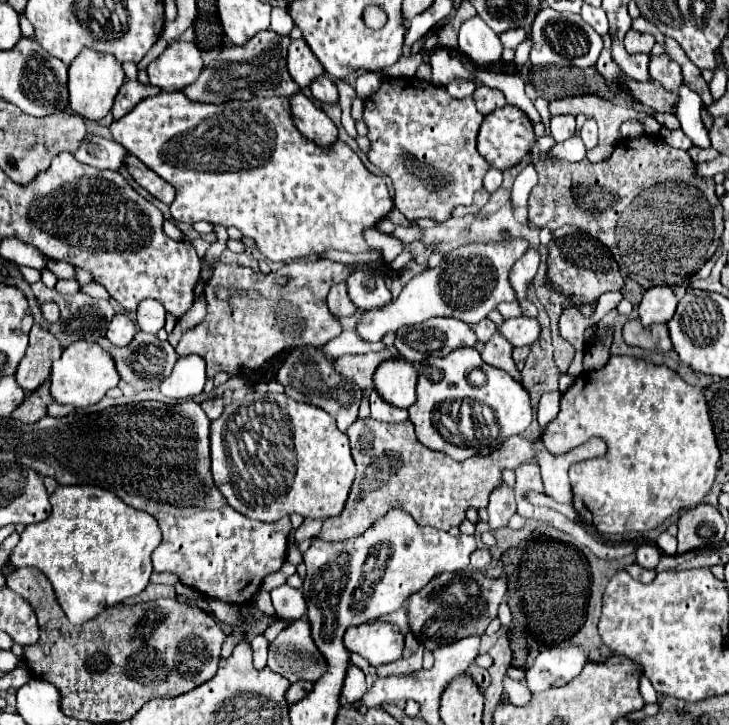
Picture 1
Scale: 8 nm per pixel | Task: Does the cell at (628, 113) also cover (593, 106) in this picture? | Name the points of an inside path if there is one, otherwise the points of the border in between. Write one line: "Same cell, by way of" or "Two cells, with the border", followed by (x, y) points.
Same cell, by way of (610, 120)

